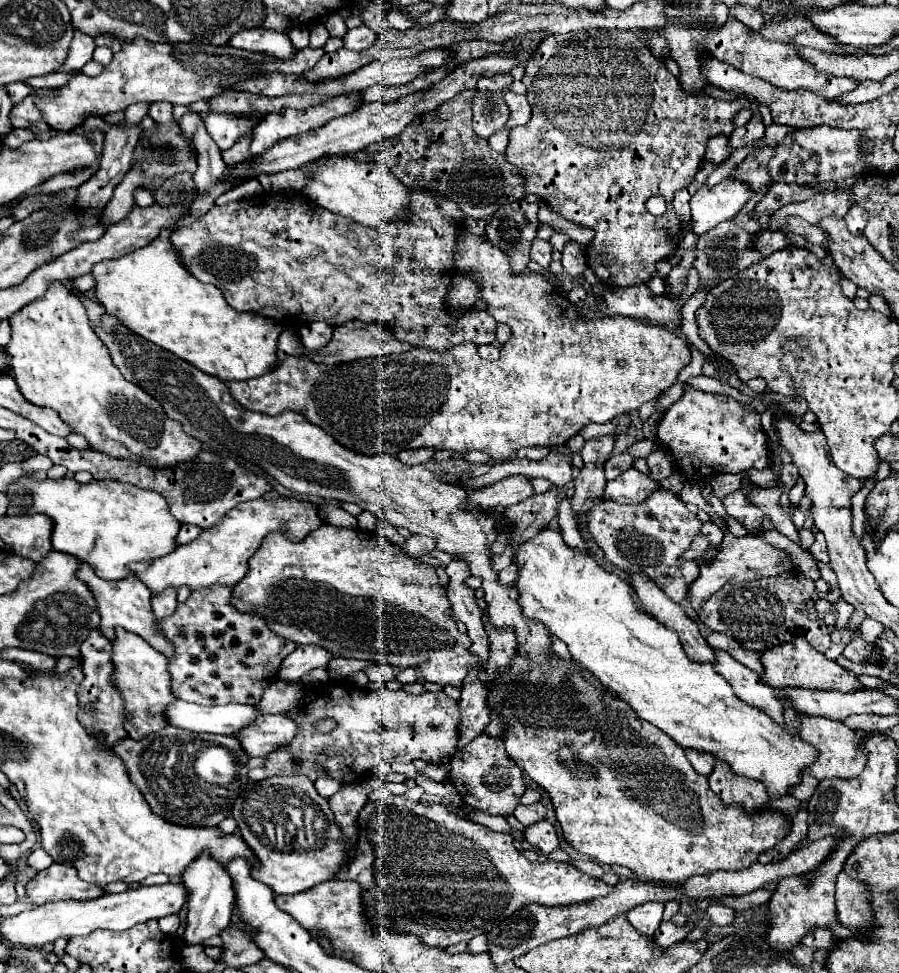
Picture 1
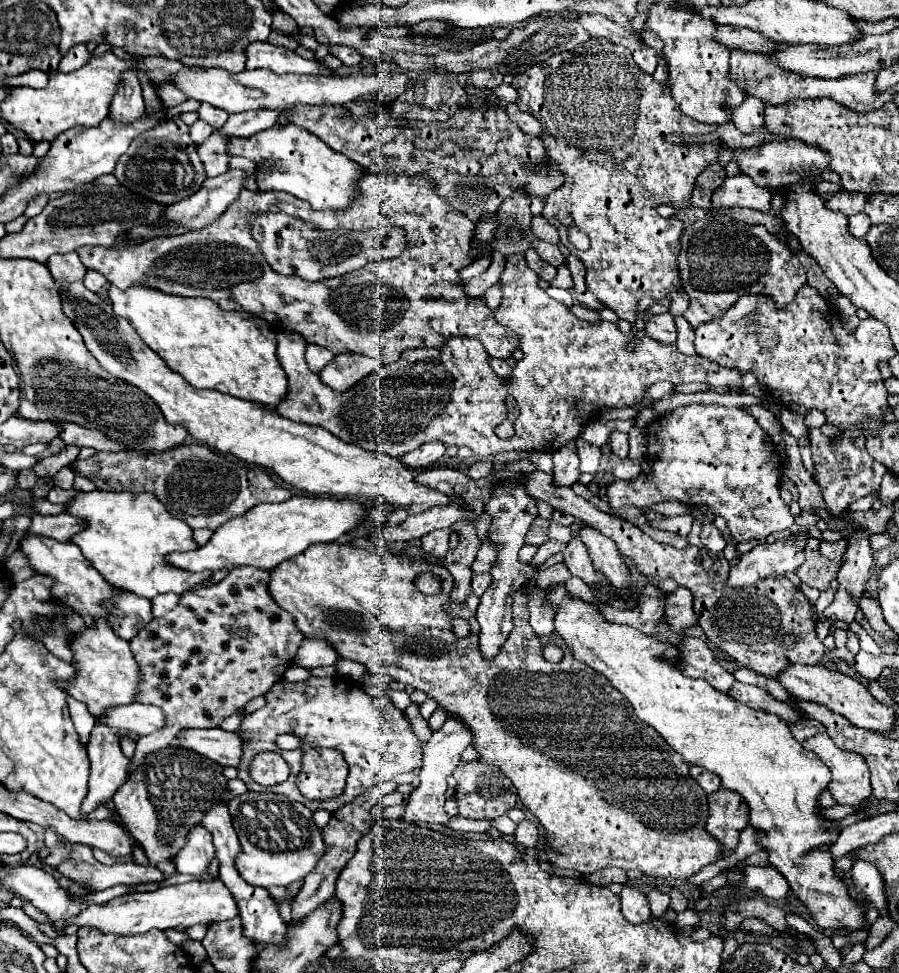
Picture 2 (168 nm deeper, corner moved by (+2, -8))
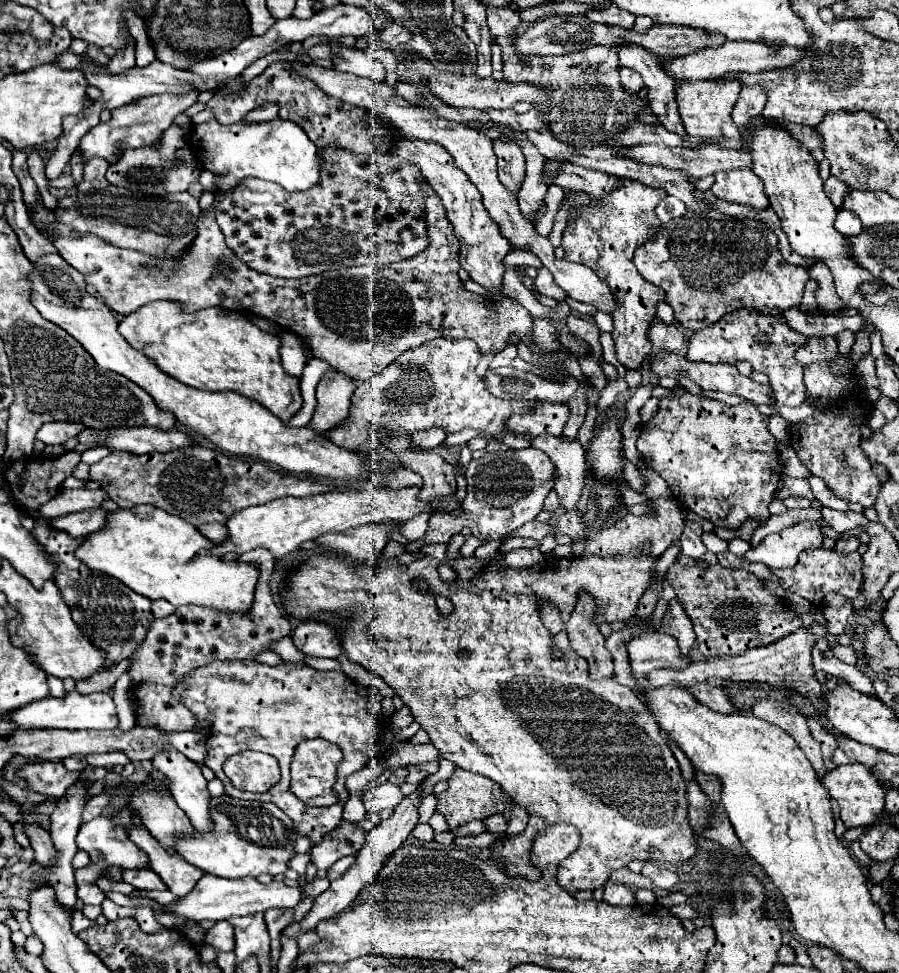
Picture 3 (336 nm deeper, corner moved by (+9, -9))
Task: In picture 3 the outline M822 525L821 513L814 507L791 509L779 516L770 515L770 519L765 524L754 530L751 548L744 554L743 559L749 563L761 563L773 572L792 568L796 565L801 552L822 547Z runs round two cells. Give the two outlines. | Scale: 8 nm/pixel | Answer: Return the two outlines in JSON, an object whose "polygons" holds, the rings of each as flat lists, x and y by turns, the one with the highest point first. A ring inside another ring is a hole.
{"polygons":[[[814,507,796,510,791,509,779,516,770,515,770,519,768,519,765,524,760,525,754,530,751,547,757,546,758,543,769,534,781,532,783,529,790,528,791,525,807,520,821,521,819,509]],[[807,520,769,534,757,546,747,550,743,559,749,563,761,563,773,572,792,568,801,552,822,547,822,525,821,521]]]}

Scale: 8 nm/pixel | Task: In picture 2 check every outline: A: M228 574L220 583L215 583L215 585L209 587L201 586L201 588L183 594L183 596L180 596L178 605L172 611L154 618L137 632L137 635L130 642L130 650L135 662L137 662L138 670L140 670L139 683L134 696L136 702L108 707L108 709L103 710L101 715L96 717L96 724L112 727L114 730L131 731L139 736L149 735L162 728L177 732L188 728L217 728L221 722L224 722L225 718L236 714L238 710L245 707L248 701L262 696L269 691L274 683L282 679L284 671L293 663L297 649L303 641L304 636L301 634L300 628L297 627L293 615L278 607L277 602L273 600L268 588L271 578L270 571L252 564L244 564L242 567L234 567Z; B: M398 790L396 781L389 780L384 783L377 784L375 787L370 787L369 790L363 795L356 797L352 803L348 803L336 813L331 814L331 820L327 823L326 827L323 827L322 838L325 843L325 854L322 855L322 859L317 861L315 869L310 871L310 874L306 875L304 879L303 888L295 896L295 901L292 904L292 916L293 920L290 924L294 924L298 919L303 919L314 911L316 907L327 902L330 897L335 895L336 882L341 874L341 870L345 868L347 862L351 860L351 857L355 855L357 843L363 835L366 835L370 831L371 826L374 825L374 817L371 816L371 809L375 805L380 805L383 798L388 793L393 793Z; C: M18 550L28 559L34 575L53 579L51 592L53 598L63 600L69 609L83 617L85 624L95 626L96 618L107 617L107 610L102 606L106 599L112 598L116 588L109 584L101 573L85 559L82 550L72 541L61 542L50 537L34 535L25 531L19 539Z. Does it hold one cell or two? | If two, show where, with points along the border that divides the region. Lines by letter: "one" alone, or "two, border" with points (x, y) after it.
A: two, border (135, 702), (155, 705), (163, 715), (163, 727)
B: one
C: one

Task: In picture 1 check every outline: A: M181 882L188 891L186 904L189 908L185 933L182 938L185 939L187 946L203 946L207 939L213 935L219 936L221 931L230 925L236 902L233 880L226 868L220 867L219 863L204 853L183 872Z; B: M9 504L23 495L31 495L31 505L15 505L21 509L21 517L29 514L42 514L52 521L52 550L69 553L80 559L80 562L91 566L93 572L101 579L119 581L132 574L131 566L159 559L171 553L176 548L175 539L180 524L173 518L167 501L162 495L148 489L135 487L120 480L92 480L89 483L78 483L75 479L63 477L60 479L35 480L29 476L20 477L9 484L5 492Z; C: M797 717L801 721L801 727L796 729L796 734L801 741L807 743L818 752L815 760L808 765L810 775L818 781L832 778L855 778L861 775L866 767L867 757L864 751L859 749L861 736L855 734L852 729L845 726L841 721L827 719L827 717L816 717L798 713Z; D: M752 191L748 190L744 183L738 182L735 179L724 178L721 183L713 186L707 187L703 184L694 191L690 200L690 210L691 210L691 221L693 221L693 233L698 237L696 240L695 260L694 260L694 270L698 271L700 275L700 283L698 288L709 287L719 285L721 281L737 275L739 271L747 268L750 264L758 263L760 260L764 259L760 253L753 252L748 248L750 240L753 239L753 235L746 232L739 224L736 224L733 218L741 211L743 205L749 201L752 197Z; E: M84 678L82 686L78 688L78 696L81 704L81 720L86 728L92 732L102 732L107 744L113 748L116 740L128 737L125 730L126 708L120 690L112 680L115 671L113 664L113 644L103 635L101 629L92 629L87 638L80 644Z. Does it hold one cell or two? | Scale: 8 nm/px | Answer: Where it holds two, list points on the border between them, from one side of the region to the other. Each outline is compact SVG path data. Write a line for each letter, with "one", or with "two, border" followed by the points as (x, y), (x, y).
A: one
B: one
C: one
D: two, border (732, 219), (719, 223), (698, 237)
E: one

